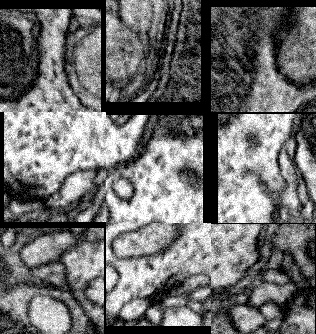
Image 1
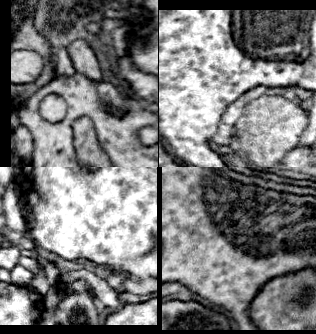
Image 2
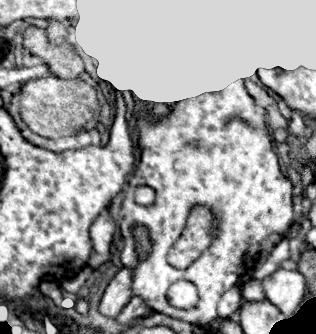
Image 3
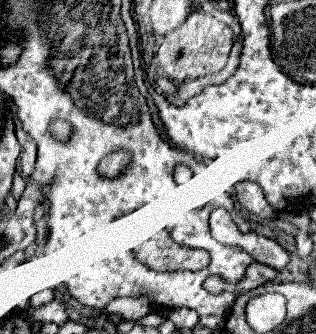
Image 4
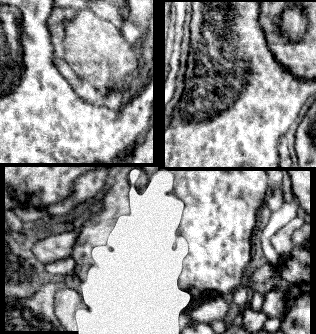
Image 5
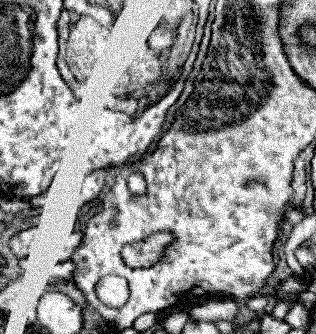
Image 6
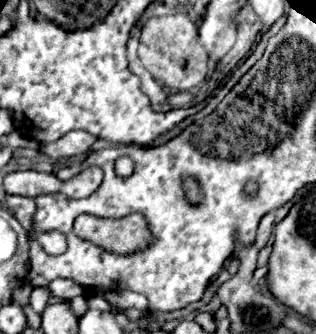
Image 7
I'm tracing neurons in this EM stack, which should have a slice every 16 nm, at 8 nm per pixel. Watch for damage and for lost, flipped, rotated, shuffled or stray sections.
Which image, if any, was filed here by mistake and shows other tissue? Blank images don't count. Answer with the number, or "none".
none

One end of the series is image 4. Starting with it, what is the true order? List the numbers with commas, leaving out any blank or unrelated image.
4, 7, 1, 3, 2, 6, 5

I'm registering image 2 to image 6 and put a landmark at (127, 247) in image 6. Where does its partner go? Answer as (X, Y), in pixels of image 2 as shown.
(90, 122)

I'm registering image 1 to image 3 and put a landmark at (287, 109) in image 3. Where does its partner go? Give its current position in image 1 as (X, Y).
(305, 195)

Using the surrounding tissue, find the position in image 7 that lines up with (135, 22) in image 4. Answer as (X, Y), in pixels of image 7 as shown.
(242, 59)

